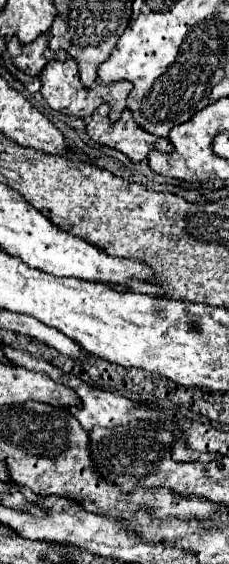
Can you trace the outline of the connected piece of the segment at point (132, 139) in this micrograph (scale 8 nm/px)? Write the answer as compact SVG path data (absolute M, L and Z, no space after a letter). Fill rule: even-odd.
M106 103L92 113L92 119L86 125L86 133L92 141L122 151L132 163L144 161L152 149L160 153L172 153L172 143L168 143L168 139L152 137L140 129L134 123L130 111L122 111L122 117L116 123L110 123Z

